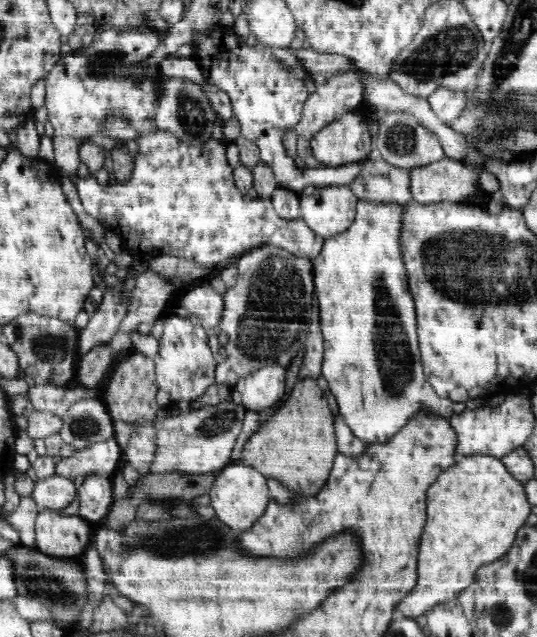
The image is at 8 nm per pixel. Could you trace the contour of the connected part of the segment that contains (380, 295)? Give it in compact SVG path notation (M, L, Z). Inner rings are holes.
M359 200L356 205L356 218L351 226L347 228L342 234L332 236L332 238L325 239L323 249L319 256L312 260L312 273L314 282L314 293L319 303L319 324L322 330L322 337L324 340L324 353L322 362L322 375L327 381L328 387L336 398L340 415L344 420L346 426L351 429L353 436L356 436L363 442L383 443L388 439L393 438L409 420L416 411L429 410L433 414L441 414L445 417L463 412L467 405L464 402L453 402L448 398L441 398L435 389L429 384L427 377L422 369L422 358L420 357L420 348L417 334L417 314L415 309L414 298L410 293L410 285L407 280L405 262L402 261L403 253L403 230L402 220L403 214L406 213L405 205L401 203L371 203L370 200Z

